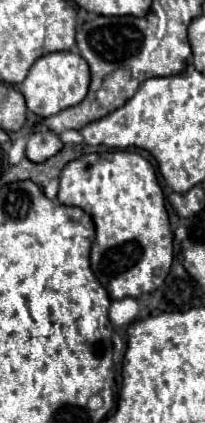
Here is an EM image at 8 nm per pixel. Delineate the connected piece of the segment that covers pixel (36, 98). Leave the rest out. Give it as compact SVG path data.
M69 50L69 52L51 52L41 56L31 66L19 90L27 100L27 108L37 116L47 118L69 106L79 104L85 98L87 88L89 88L89 66L79 52Z

